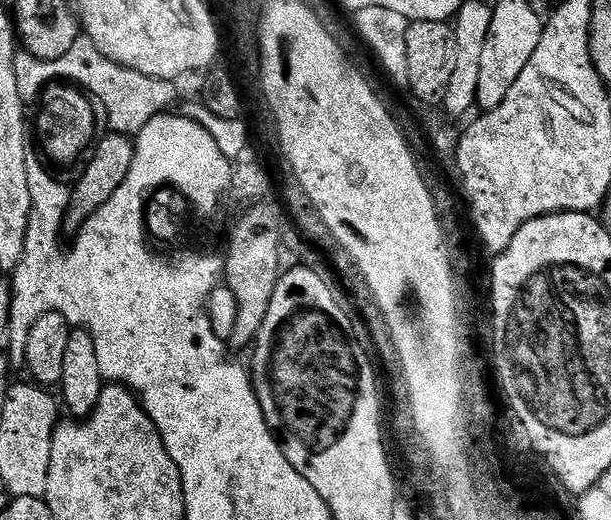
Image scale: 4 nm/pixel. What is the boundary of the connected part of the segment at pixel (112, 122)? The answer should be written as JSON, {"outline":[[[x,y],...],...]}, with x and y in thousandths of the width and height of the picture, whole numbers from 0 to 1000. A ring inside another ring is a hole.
{"outline":[[[129,69],[124,85],[118,85],[118,92],[111,92],[98,115],[64,119],[51,104],[31,100],[26,108],[26,162],[43,200],[52,198],[56,187],[57,194],[83,162],[119,162],[159,198],[170,221],[172,240],[175,235],[185,256],[205,262],[224,262],[236,238],[242,238],[259,219],[283,213],[295,188],[285,158],[236,146],[177,115],[164,92],[157,92],[157,85],[151,85],[151,77],[139,69]]]}

